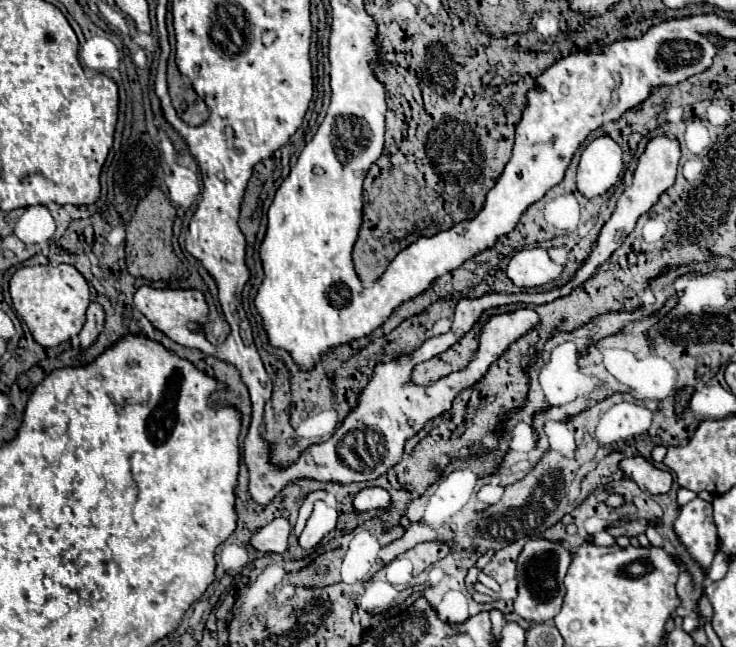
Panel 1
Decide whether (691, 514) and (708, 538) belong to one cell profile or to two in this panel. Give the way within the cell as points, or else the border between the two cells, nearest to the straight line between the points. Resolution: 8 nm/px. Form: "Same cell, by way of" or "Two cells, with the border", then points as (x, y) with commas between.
Same cell, by way of (697, 528)

